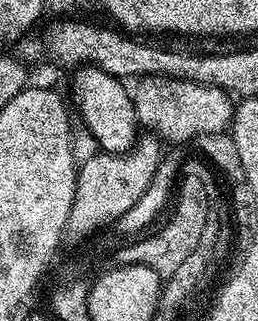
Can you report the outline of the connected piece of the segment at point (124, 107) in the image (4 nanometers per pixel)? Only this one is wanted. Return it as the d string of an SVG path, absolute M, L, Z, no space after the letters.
M81 67L74 73L77 73L73 81L77 84L77 105L85 120L84 128L92 134L98 150L103 153L125 153L133 148L139 136L139 126L130 90L124 89L118 78L96 67Z

